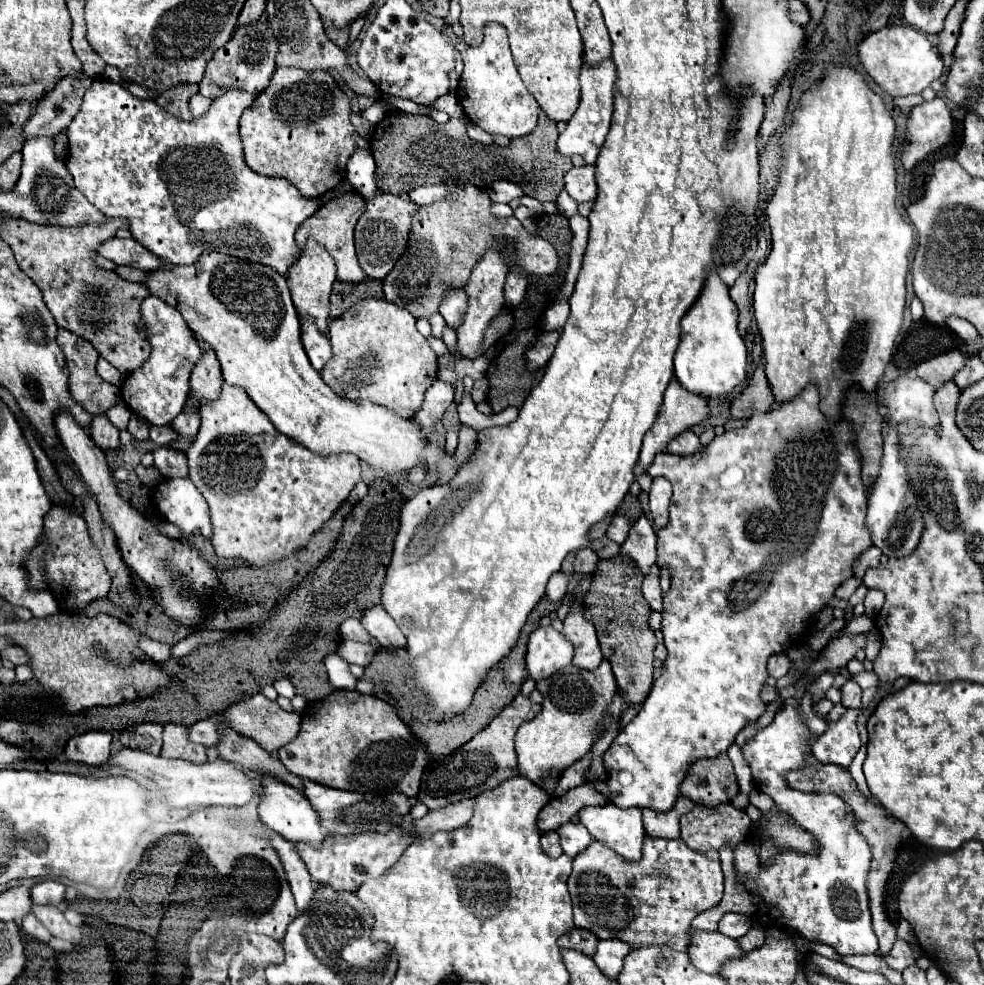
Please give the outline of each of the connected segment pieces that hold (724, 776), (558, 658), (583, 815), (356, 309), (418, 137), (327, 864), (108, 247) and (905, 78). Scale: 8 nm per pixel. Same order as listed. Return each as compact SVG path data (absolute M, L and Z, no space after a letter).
M728 754L694 762L680 786L680 792L702 806L730 802L738 794L738 780Z
M540 626L530 634L526 668L528 676L536 682L552 676L554 672L566 668L572 662L574 646L552 626Z
M614 804L584 808L578 814L580 822L588 828L590 836L630 862L642 856L642 842L646 838L642 814L638 808L616 808Z
M362 300L330 322L332 358L322 368L322 380L342 398L370 400L412 418L422 408L426 388L438 378L438 358L416 330L416 318L386 300Z
M542 110L538 126L532 130L532 134L512 140L506 148L496 144L476 144L466 134L466 126L468 122L464 118L450 118L446 124L438 124L428 116L388 112L376 126L376 134L370 140L370 150L376 158L378 188L396 196L408 192L410 184L402 180L402 174L412 176L418 186L460 180L462 184L470 182L480 190L484 190L484 186L492 186L498 180L508 180L518 184L526 196L532 196L540 202L556 202L558 194L564 190L562 178L572 168L572 162L558 152L556 122L550 122Z
M390 830L386 834L368 832L356 836L328 836L320 848L298 844L298 854L316 886L330 886L336 892L356 892L364 880L378 878L382 872L386 872L410 842L414 842L414 838L400 830Z
M110 238L98 248L98 254L112 260L118 266L132 266L132 268L140 268L146 272L154 272L154 270L170 264L170 262L154 256L150 250L146 250L142 244L138 244L134 238L130 238L130 240Z
M886 26L878 32L868 34L858 46L860 62L866 72L888 92L892 98L920 94L934 80L938 80L944 72L942 56L932 50L926 34L910 28L910 26Z

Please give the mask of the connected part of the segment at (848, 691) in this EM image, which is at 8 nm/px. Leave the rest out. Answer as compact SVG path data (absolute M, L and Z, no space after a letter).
M850 678L850 680L842 686L842 706L844 706L844 708L860 708L860 698L862 698L860 686Z

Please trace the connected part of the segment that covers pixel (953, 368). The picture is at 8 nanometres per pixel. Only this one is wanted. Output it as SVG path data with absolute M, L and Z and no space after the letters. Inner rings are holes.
M950 350L944 354L938 354L930 360L924 360L916 366L916 374L926 380L928 384L932 384L934 388L944 386L946 382L950 382L966 364L966 354L960 350Z

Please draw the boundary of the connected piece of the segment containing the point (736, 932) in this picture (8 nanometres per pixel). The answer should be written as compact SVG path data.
M726 912L718 924L718 932L730 938L740 938L748 930L750 930L750 918L744 914L736 914L736 912Z

